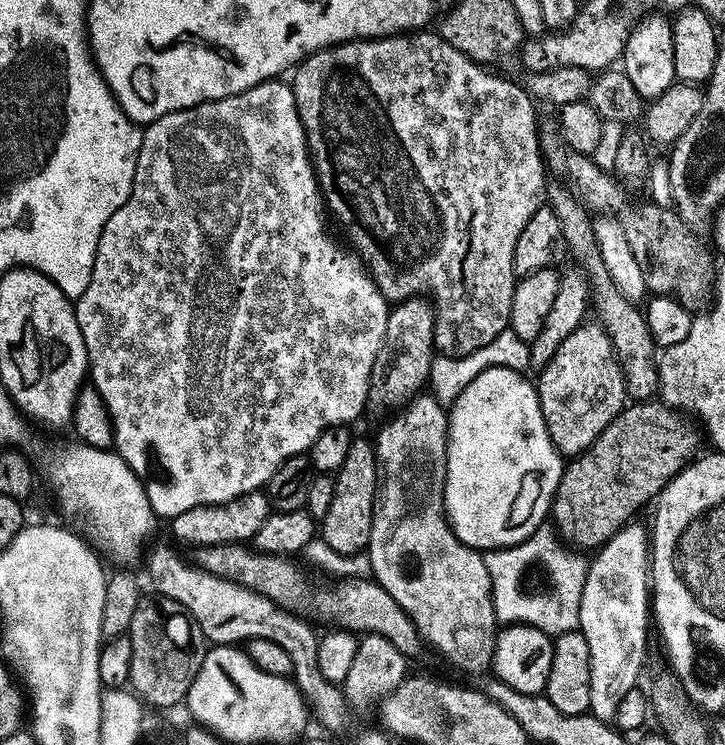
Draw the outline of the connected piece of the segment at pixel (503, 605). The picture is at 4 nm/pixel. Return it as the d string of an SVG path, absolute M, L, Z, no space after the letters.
M541 526L535 532L538 533L538 540L529 536L527 540L511 545L510 554L499 556L492 550L484 556L484 565L492 580L492 611L495 612L497 621L505 625L531 624L533 628L543 628L552 634L575 632L580 626L580 599L588 580L589 561L567 552L556 541L555 534L548 526Z

